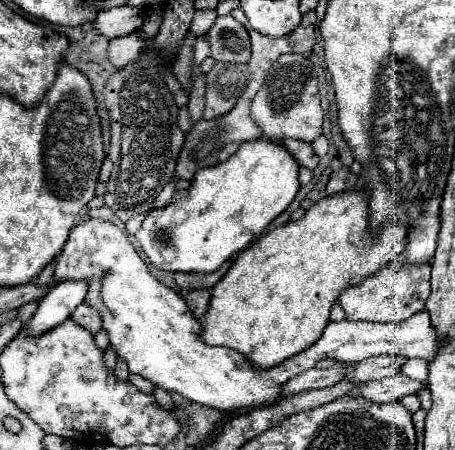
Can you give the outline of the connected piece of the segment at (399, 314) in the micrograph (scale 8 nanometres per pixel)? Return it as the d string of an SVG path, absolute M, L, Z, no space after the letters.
M395 260L381 268L377 274L365 278L359 286L347 288L339 296L339 304L345 312L345 320L371 320L371 322L401 322L409 316L417 314L425 308L425 302L429 298L429 274L431 266L425 264L403 264L401 260Z

